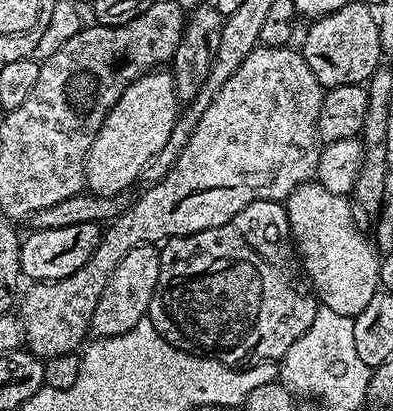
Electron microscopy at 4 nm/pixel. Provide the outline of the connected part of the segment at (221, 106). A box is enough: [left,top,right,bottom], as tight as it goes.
[16,43,324,359]

